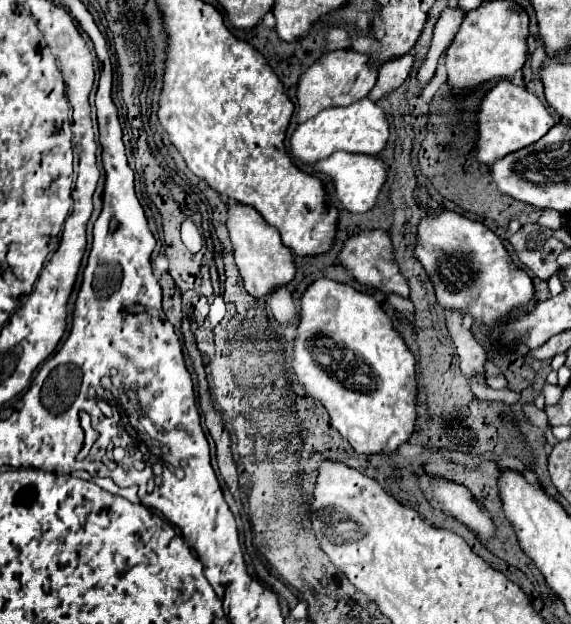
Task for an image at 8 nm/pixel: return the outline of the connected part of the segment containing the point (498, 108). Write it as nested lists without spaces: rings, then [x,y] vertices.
[[[500,81],[482,101],[480,113],[478,113],[478,147],[476,147],[476,157],[484,165],[494,163],[494,159],[502,159],[522,147],[532,145],[534,141],[542,139],[554,125],[552,115],[546,111],[542,101],[526,91],[524,87],[516,87],[510,81]]]

